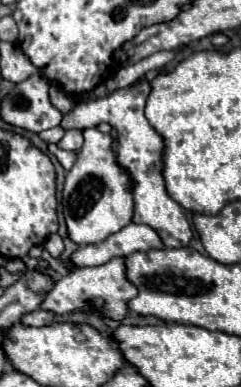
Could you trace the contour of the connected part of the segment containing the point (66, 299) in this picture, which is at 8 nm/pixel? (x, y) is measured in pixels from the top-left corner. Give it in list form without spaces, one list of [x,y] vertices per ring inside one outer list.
[[[113,258],[103,266],[95,268],[73,268],[69,276],[55,280],[53,288],[47,292],[45,300],[41,302],[41,310],[49,310],[53,314],[67,314],[77,310],[87,310],[89,298],[103,298],[105,300],[105,316],[121,320],[127,314],[127,302],[137,294],[137,288],[127,282],[125,278],[125,264],[123,258]]]

